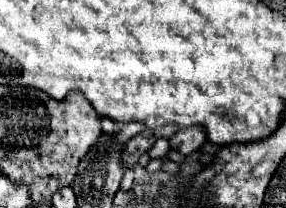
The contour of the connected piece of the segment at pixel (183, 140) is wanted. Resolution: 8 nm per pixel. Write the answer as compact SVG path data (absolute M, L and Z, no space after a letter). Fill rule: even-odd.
M185 127L185 129L179 129L173 137L169 137L171 149L175 149L183 155L197 151L205 141L207 139L203 135L203 127Z

